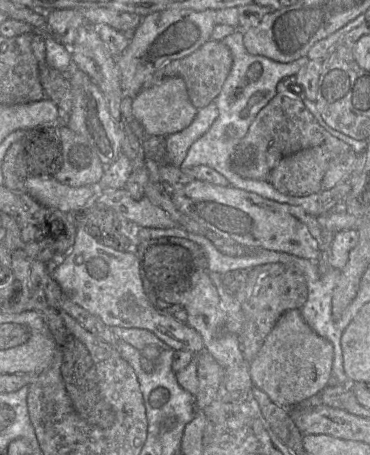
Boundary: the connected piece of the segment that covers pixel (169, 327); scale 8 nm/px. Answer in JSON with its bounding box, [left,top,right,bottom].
[53,227,204,356]

